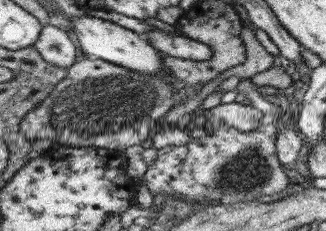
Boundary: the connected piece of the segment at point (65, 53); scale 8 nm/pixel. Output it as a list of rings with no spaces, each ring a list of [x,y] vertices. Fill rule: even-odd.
[[[49,24],[42,27],[32,45],[40,57],[50,65],[68,68],[74,63],[76,47],[72,43],[69,32],[58,27]]]

